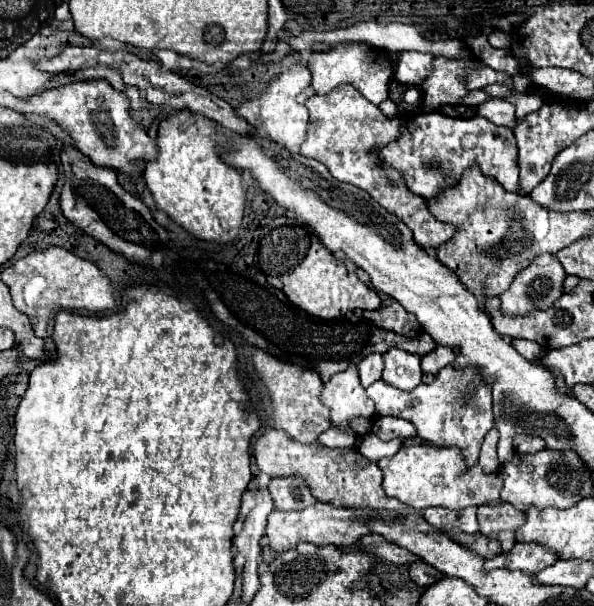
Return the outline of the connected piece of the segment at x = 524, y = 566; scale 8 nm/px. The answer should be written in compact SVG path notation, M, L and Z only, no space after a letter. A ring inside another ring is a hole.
M515 543L515 547L505 555L497 555L495 559L485 561L485 569L499 569L507 567L511 571L519 569L529 575L539 573L541 569L553 565L559 559L559 555L547 547L539 547L537 543Z

